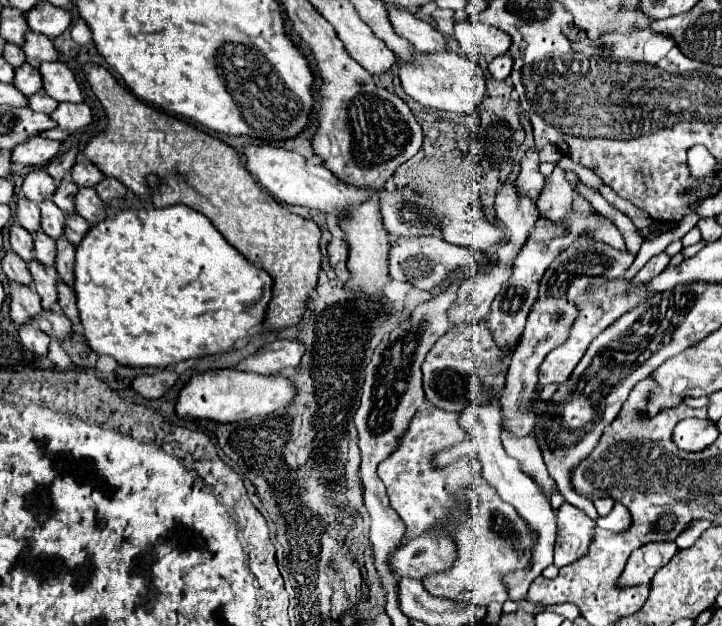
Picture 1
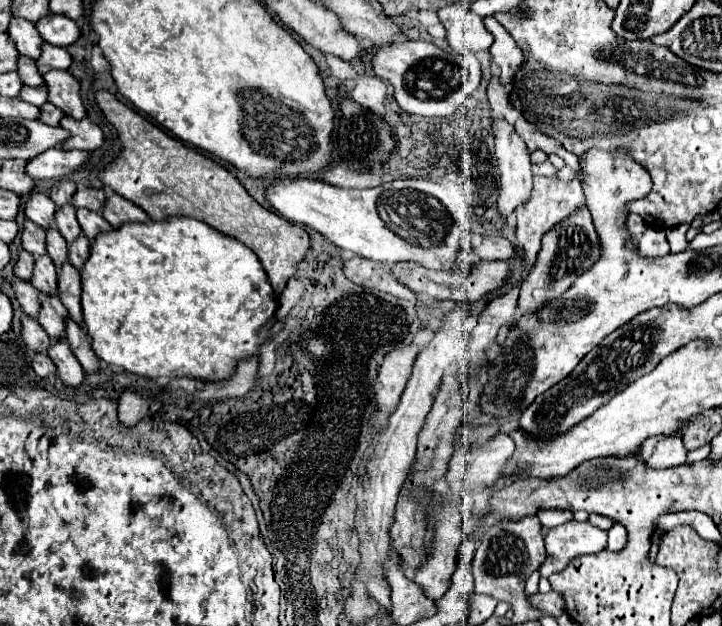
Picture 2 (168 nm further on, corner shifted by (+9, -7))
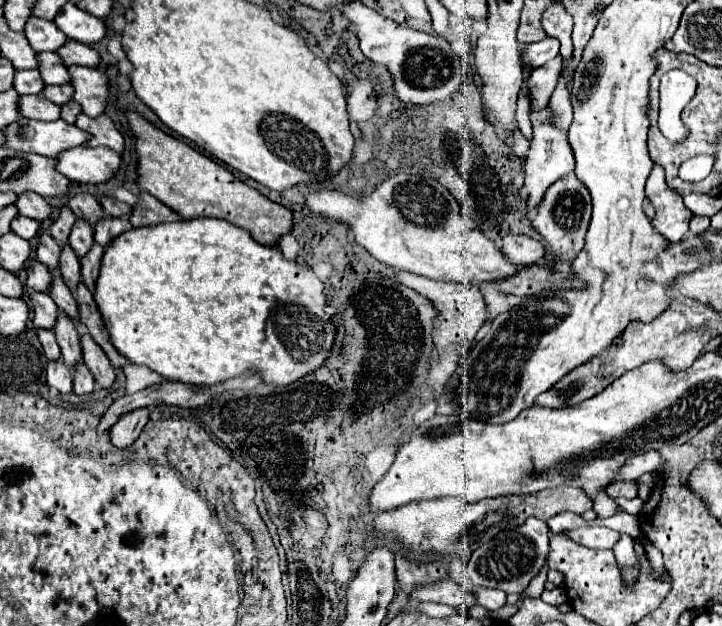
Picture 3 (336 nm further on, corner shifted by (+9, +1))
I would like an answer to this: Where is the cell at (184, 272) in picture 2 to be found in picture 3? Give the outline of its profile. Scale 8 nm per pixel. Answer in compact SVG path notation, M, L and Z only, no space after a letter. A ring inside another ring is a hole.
M192 218L192 220L180 220L180 222L170 222L170 224L156 224L156 226L140 226L132 228L118 238L114 238L102 256L102 266L100 274L96 278L96 288L94 288L94 302L102 314L104 326L110 334L110 344L130 362L134 364L144 364L150 370L158 372L166 380L176 380L176 382L188 382L196 386L214 386L220 384L228 378L240 376L246 370L254 368L256 372L262 374L264 382L270 384L290 384L302 374L308 374L310 370L316 370L326 354L330 354L332 342L334 342L334 326L330 322L330 316L324 312L326 306L326 296L324 296L324 282L320 282L314 272L298 262L288 262L278 246L260 246L246 230L218 218Z

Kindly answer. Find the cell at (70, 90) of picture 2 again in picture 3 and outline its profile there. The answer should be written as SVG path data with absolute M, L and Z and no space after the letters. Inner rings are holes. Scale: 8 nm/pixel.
M68 66L68 74L70 74L70 84L74 88L72 100L82 106L82 112L90 118L102 114L108 96L106 74L86 66Z

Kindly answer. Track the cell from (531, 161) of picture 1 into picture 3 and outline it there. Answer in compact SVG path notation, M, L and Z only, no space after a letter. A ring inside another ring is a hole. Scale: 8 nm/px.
M562 57L546 62L544 66L530 72L526 84L528 84L528 98L530 98L530 112L544 110L550 102L550 96L558 84L558 72L562 68Z

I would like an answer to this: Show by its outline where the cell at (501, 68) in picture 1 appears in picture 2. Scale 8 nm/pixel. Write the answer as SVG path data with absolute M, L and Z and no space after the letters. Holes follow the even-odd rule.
M484 18L484 20L486 20L486 28L494 34L494 44L490 46L492 64L500 70L502 84L510 84L514 80L514 74L524 66L522 50L518 50L506 28L502 28L496 22L496 18Z

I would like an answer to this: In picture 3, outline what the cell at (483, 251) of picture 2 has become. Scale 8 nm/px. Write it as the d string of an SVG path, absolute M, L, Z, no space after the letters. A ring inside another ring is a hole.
M508 234L502 238L502 254L516 266L530 266L534 262L540 262L544 246L528 236Z

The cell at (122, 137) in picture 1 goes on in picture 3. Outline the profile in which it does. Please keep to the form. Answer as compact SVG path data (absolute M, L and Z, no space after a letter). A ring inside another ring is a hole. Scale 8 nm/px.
M126 112L128 124L136 136L136 156L138 156L138 180L136 184L180 214L184 220L198 216L212 216L226 220L250 232L250 236L262 246L276 246L284 234L292 232L292 212L268 198L258 190L250 188L238 180L224 166L216 164L208 156L196 152L186 142L162 132L158 126L150 124L138 112Z

